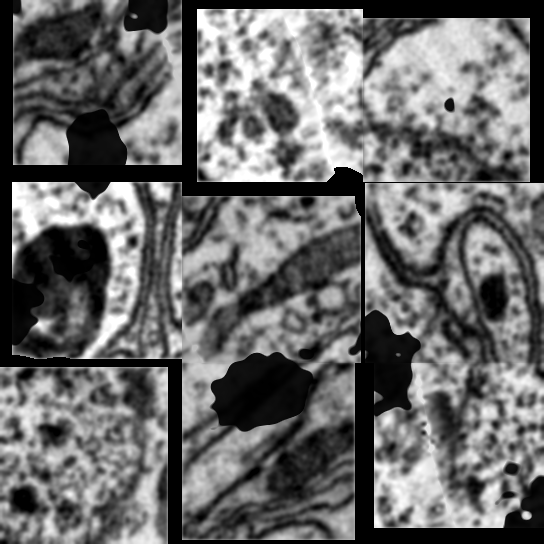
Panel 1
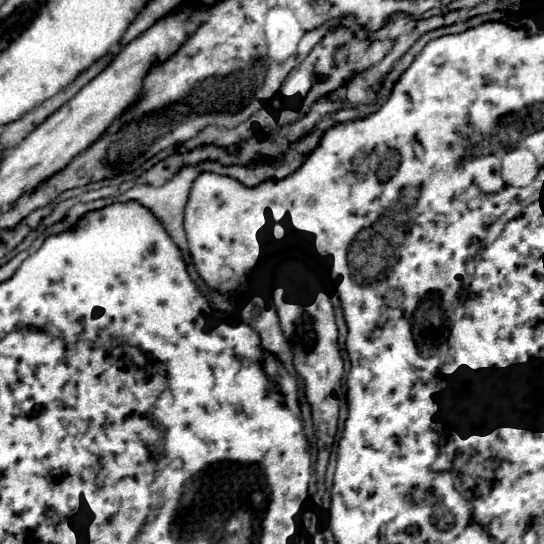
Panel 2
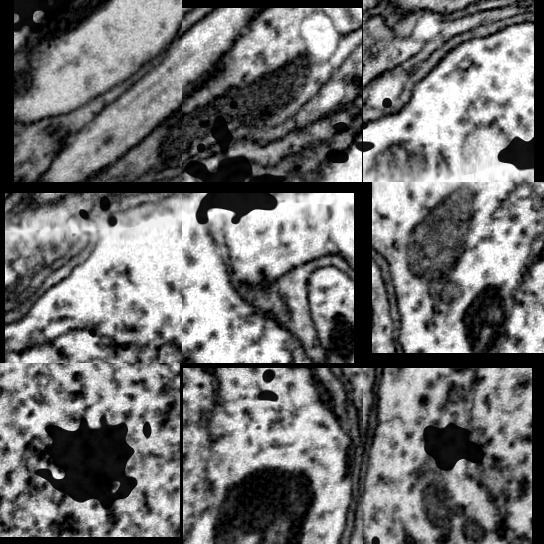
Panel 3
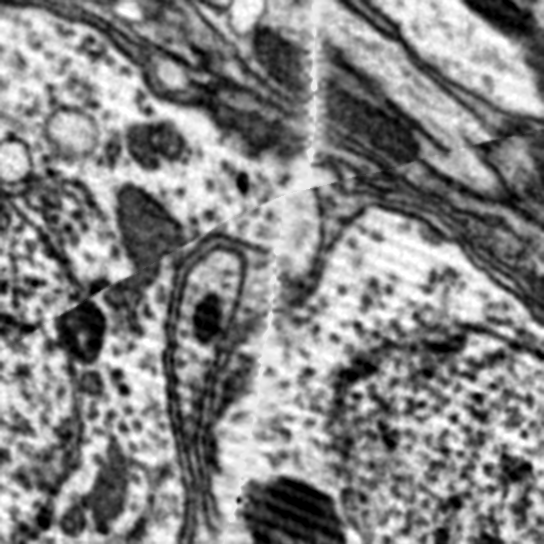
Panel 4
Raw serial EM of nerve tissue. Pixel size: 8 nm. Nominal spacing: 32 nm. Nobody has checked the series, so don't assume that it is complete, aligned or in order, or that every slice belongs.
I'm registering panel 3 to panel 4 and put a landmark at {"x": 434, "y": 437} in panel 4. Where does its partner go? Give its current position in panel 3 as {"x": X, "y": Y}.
{"x": 119, "y": 415}

